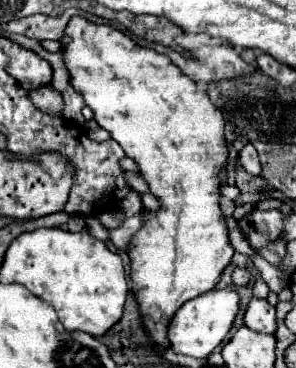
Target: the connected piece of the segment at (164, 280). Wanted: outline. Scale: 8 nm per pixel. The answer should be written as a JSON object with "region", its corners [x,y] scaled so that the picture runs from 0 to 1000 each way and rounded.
{"region":[[[243,43],[236,60],[223,65],[223,103],[236,103],[236,109],[209,120],[203,147],[209,147],[209,158],[216,158],[223,190],[236,196],[236,228],[243,228],[250,245],[284,266],[291,288],[311,293],[318,326],[324,326],[351,353],[365,353],[372,370],[412,397],[412,408],[426,413],[426,424],[446,429],[446,435],[473,451],[480,484],[500,495],[507,522],[514,522],[520,533],[534,533],[541,560],[547,560],[547,571],[541,571],[534,582],[493,576],[493,609],[486,609],[480,625],[473,625],[466,636],[453,636],[453,647],[439,652],[439,685],[432,685],[432,690],[439,690],[439,707],[446,707],[446,788],[453,788],[453,804],[459,804],[459,815],[466,815],[466,837],[473,837],[473,848],[480,848],[480,859],[486,859],[486,880],[493,880],[493,891],[507,897],[520,935],[527,935],[534,946],[554,946],[554,940],[568,940],[561,886],[568,886],[574,864],[595,853],[595,842],[601,842],[622,821],[635,821],[635,815],[649,815],[649,810],[662,810],[662,804],[716,788],[716,783],[730,777],[730,766],[743,761],[750,734],[777,717],[784,690],[791,690],[791,679],[784,679],[784,668],[777,668],[777,658],[770,658],[770,620],[764,620],[757,587],[750,587],[750,576],[743,576],[743,565],[736,565],[736,543],[743,543],[743,522],[736,522],[736,505],[743,505],[736,467],[743,467],[743,457],[764,446],[764,424],[770,424],[770,402],[764,402],[764,380],[757,380],[757,321],[750,321],[743,299],[730,299],[730,288],[709,277],[703,255],[696,255],[689,245],[676,245],[669,228],[662,228],[655,217],[642,217],[601,179],[588,179],[568,152],[534,147],[534,141],[514,136],[514,130],[480,130],[480,125],[466,125],[446,103],[432,103],[432,98],[412,92],[405,82],[392,82],[392,76],[378,76],[378,71],[311,65],[311,60],[297,60],[291,49],[277,49],[277,43]]]}

